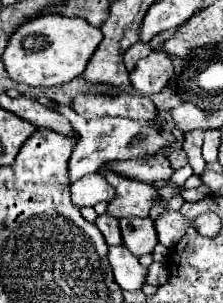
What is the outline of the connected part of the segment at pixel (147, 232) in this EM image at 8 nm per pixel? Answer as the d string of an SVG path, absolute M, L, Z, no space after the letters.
M125 218L119 222L123 234L123 246L127 246L135 256L151 254L157 246L157 230L151 218Z

